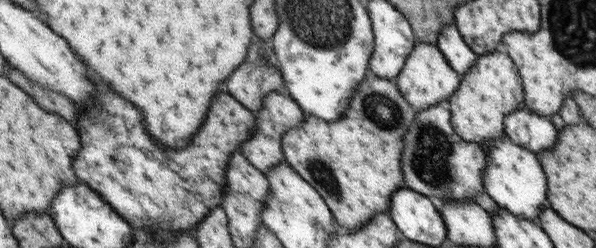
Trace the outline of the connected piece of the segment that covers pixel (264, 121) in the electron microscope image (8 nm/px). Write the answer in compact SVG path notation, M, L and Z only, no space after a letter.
M274 91L264 98L262 106L254 114L256 115L256 129L241 144L240 150L258 170L265 174L268 169L273 169L273 166L284 162L281 138L286 131L299 127L303 123L306 112L298 106L290 94Z

